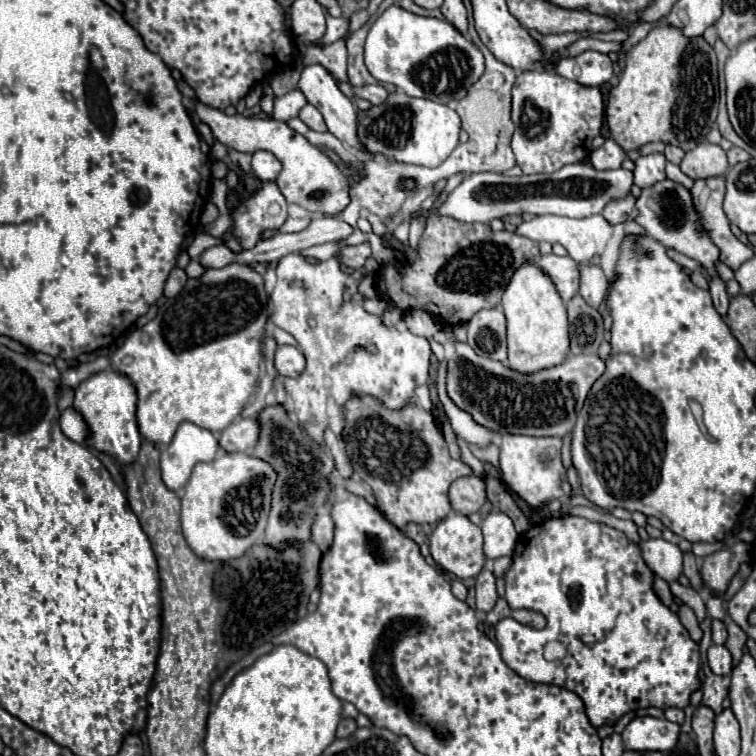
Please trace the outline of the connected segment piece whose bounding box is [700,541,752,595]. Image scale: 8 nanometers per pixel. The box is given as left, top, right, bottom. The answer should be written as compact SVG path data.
M738 541L730 549L720 549L702 559L700 575L704 587L708 587L714 595L724 595L730 579L740 569L742 561L750 561L750 545Z

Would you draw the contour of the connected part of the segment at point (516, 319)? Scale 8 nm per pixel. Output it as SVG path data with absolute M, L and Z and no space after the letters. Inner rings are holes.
M534 261L516 269L502 295L502 309L508 321L508 365L512 369L534 373L564 361L570 345L566 307L552 279Z

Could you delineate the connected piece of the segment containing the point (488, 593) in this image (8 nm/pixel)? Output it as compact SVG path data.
M482 569L476 577L476 609L488 613L496 605L497 599L496 577L490 569Z

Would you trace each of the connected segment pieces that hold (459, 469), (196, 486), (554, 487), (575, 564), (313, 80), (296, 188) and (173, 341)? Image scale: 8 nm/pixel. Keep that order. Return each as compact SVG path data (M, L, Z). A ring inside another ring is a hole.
M352 399L346 405L344 439L352 447L354 473L372 487L378 509L396 527L406 523L438 523L450 511L448 487L452 481L472 475L472 469L454 461L434 417L416 405L402 411L384 409L376 399Z
M224 451L216 459L196 465L182 491L182 531L190 549L208 561L240 557L264 535L274 483L272 465L248 453Z
M504 435L500 445L502 481L532 507L538 507L550 499L568 499L572 495L572 487L566 479L566 469L560 459L560 449L562 449L560 437Z
M566 515L566 517L550 517L546 519L542 525L534 525L530 527L524 535L520 535L518 539L518 545L516 545L516 551L514 551L514 563L512 567L508 569L506 573L506 601L510 605L510 609L534 609L538 613L542 613L546 617L546 627L544 629L532 629L532 627L526 627L522 623L518 623L516 619L512 617L506 617L502 619L498 625L496 625L496 641L498 641L498 647L500 647L500 653L502 653L502 659L504 663L516 671L520 677L528 679L528 681L534 681L534 683L550 683L550 685L558 685L558 687L564 687L572 693L578 693L580 699L584 701L584 707L586 707L586 715L590 719L590 723L594 727L602 727L602 725L614 725L624 713L632 711L632 709L638 709L638 707L658 707L658 709L668 709L668 707L680 707L684 709L686 705L690 705L690 695L694 691L698 691L702 687L700 683L700 677L698 677L698 671L700 671L700 653L698 653L698 643L694 643L688 635L688 631L684 629L684 625L680 623L678 615L672 613L666 605L660 603L660 599L656 597L656 593L652 591L652 571L648 569L648 565L644 563L642 559L642 551L636 543L632 543L622 531L618 529L612 529L608 525L600 525L600 523L594 523L594 521L588 521L584 517L572 517L572 515ZM548 641L564 641L568 645L568 657L560 659L560 661L546 661L542 657L542 649Z
M308 65L300 77L300 91L314 105L332 135L340 141L364 151L356 135L356 107L354 103L338 89L334 77L322 65Z
M196 103L198 117L210 125L214 137L224 143L226 147L232 147L242 153L254 153L256 149L266 149L272 151L280 161L282 161L282 171L276 177L276 185L280 193L286 197L288 203L298 203L310 213L330 213L336 215L348 205L348 179L346 175L314 145L308 143L306 137L290 129L282 121L264 121L264 119L250 119L244 115L234 115L228 117L226 113L212 109L204 103ZM314 191L322 191L322 197L312 197Z
M232 263L232 265L226 265L222 269L206 269L202 273L202 277L198 279L188 279L186 281L186 287L174 297L174 299L168 299L156 313L156 319L148 321L144 327L140 329L134 329L130 333L126 333L124 337L124 343L122 347L112 355L112 369L116 369L118 373L126 373L136 391L138 391L138 411L136 411L136 419L138 419L138 427L140 427L140 433L148 439L148 441L154 441L154 443L164 443L168 445L170 443L170 435L174 435L176 427L182 423L182 421L192 421L194 425L198 427L204 427L208 431L222 431L224 427L228 427L244 409L244 405L248 403L250 395L256 391L256 381L258 381L258 375L260 375L260 361L262 361L262 339L264 339L264 329L266 329L266 321L270 317L270 301L268 301L268 295L266 295L266 289L264 289L264 279L260 273L256 273L252 267L246 267L246 265L238 265L238 263Z

